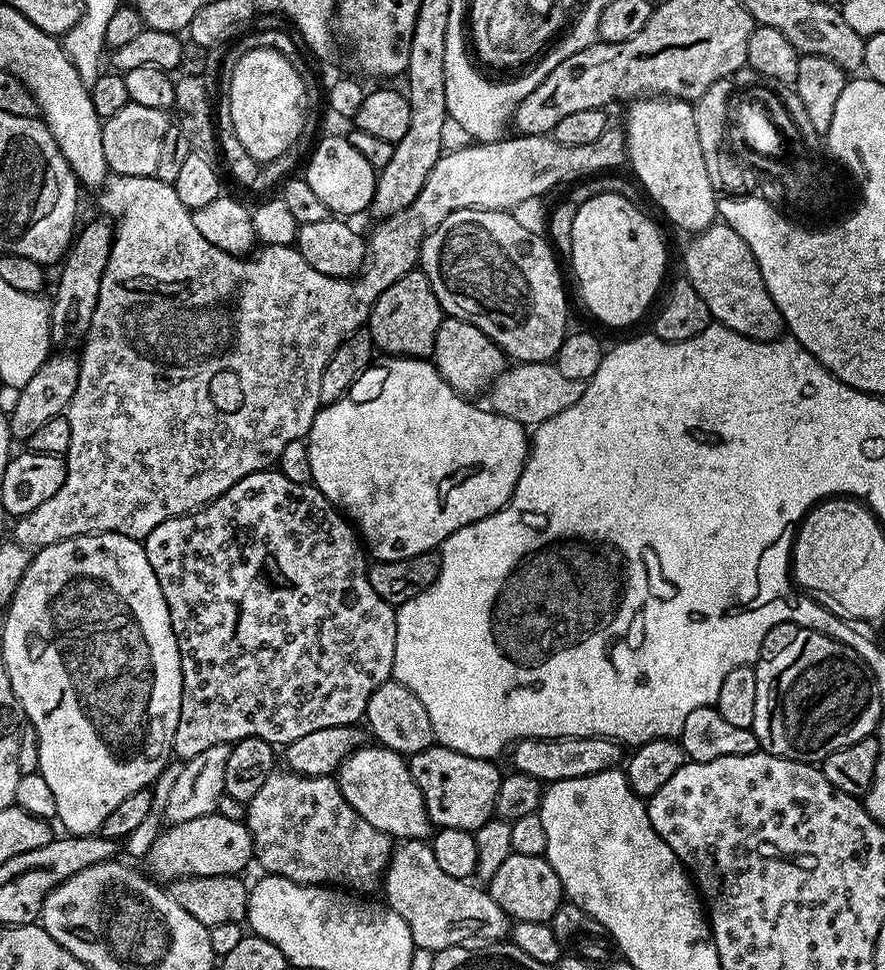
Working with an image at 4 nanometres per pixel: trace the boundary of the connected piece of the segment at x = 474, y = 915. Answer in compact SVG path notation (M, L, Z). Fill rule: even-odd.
M422 840L397 843L388 871L382 877L382 893L387 907L394 909L402 922L410 926L413 945L434 954L459 944L500 942L509 935L509 916L502 906L498 906L498 902L494 902L488 891L475 886L480 887L468 880L450 878L450 874L444 873L434 858L431 843Z

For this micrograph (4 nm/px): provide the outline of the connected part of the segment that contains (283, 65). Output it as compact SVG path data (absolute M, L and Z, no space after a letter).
M273 48L250 50L237 62L226 85L226 97L234 132L250 158L266 165L293 151L308 116L308 87L298 70Z

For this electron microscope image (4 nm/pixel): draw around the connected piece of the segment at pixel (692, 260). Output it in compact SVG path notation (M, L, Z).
M717 222L705 228L703 232L691 237L692 245L684 252L683 275L698 290L702 302L706 302L706 310L710 310L713 321L724 324L730 330L742 334L751 340L779 340L785 335L784 319L770 298L770 290L766 290L766 282L762 278L762 270L758 270L758 262L754 254L750 254L750 246L738 238L736 231L729 224Z

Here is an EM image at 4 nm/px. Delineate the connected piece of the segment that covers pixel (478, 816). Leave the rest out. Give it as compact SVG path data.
M443 746L427 748L408 760L408 769L422 794L433 825L437 829L457 828L471 833L493 819L494 798L502 779L502 772L494 765L492 760L474 758Z

